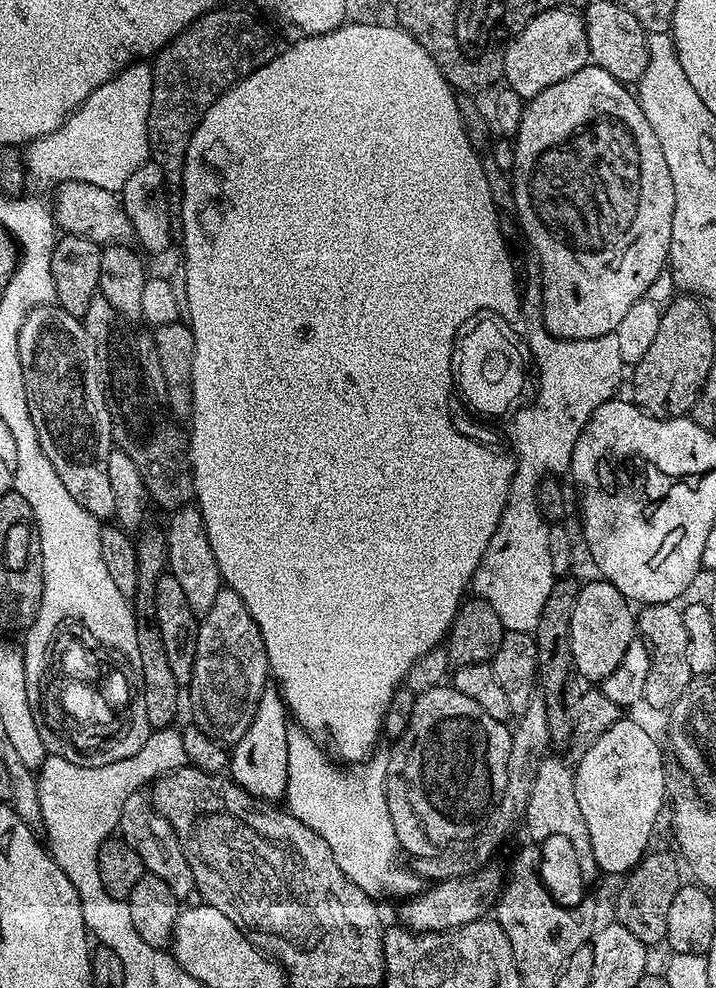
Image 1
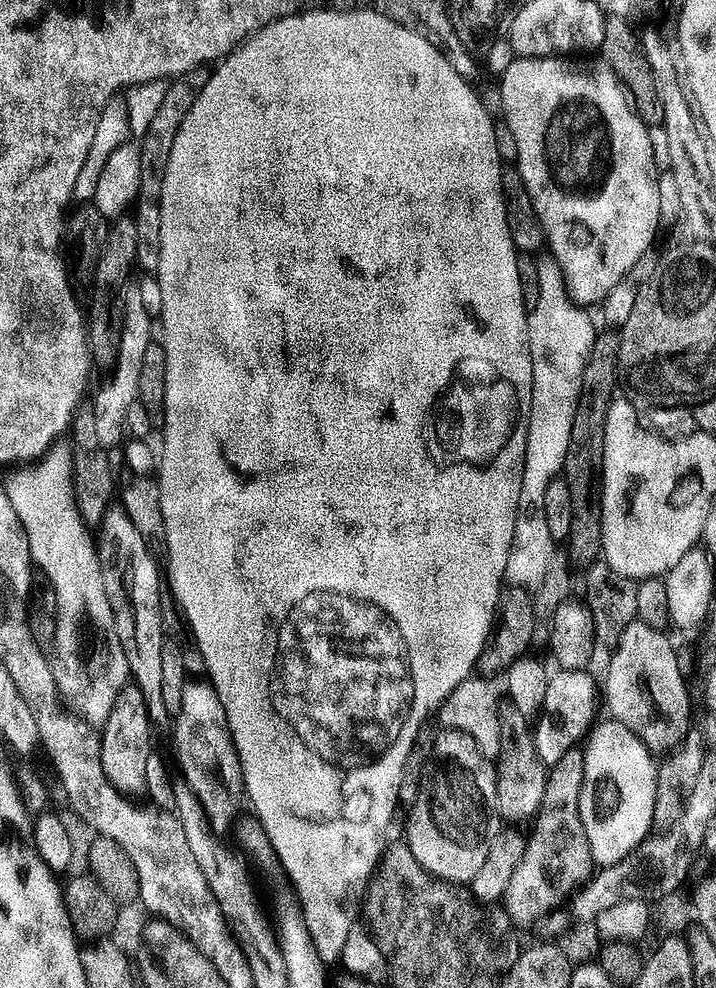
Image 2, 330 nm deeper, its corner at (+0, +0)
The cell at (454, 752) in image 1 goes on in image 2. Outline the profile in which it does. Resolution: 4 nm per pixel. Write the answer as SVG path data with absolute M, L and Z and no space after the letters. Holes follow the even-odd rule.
M440 730L436 732L436 741L432 747L432 753L428 759L428 765L424 767L424 777L420 779L420 789L418 790L418 798L410 805L412 817L408 820L408 836L406 843L414 854L414 858L430 873L430 875L446 880L456 885L467 885L474 878L474 874L478 874L478 870L482 867L482 862L486 862L486 854L490 854L490 846L494 842L494 838L500 835L502 831L502 821L498 810L496 809L496 766L493 761L486 759L480 753L478 746L474 746L474 740L456 730Z

